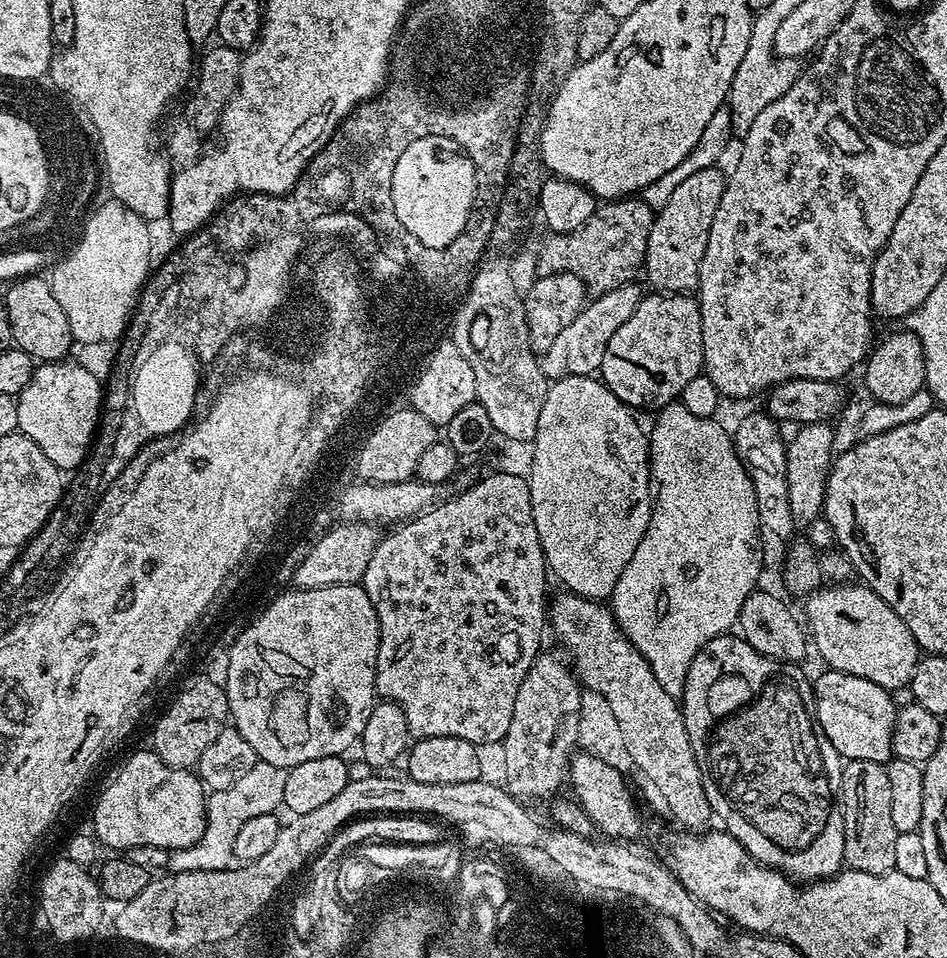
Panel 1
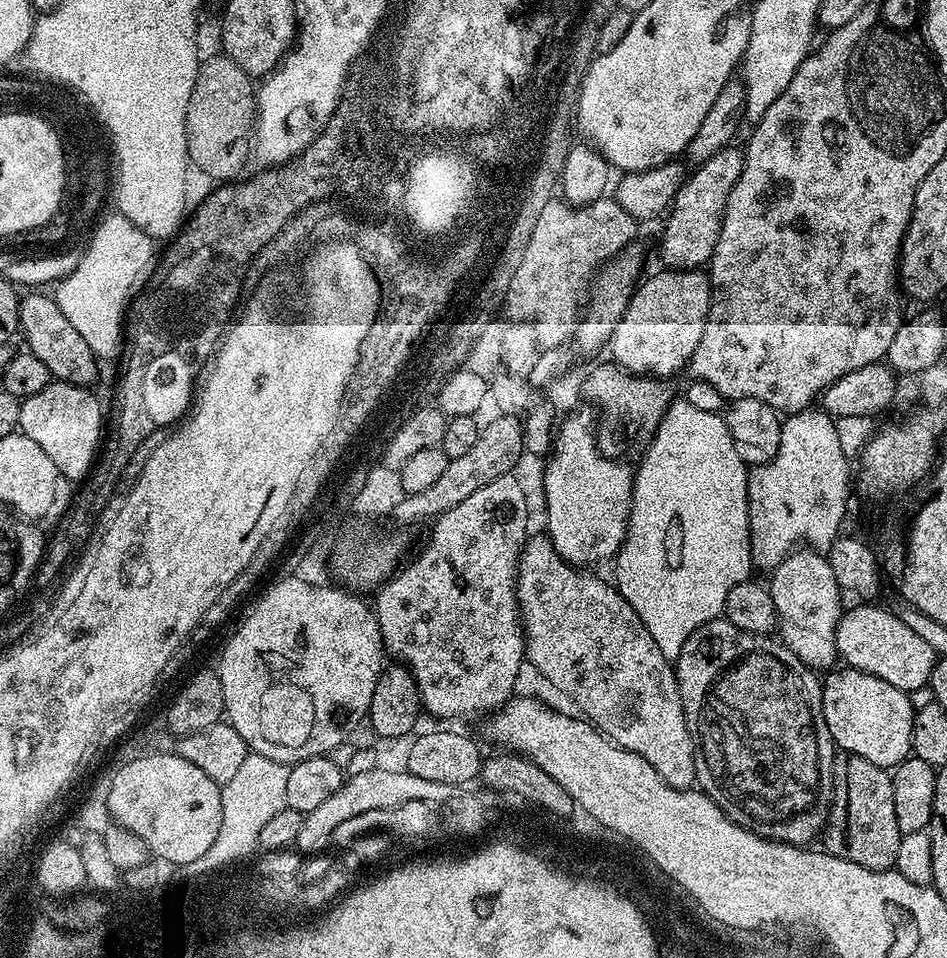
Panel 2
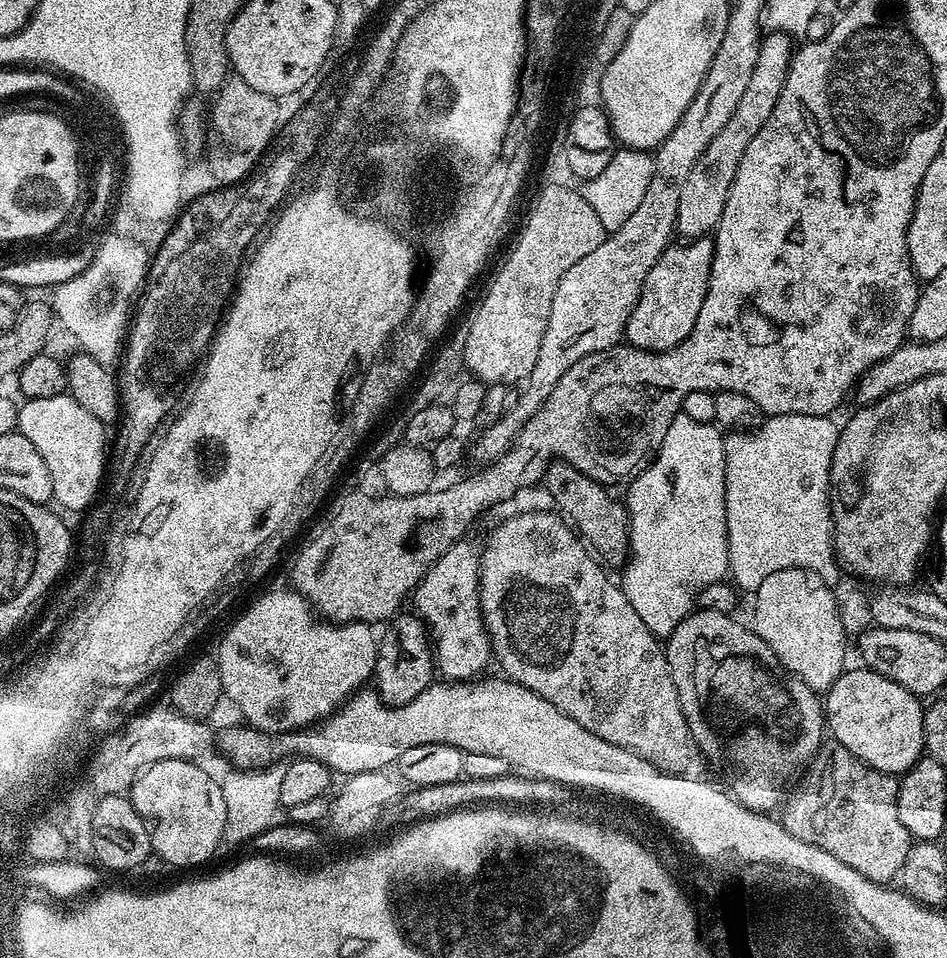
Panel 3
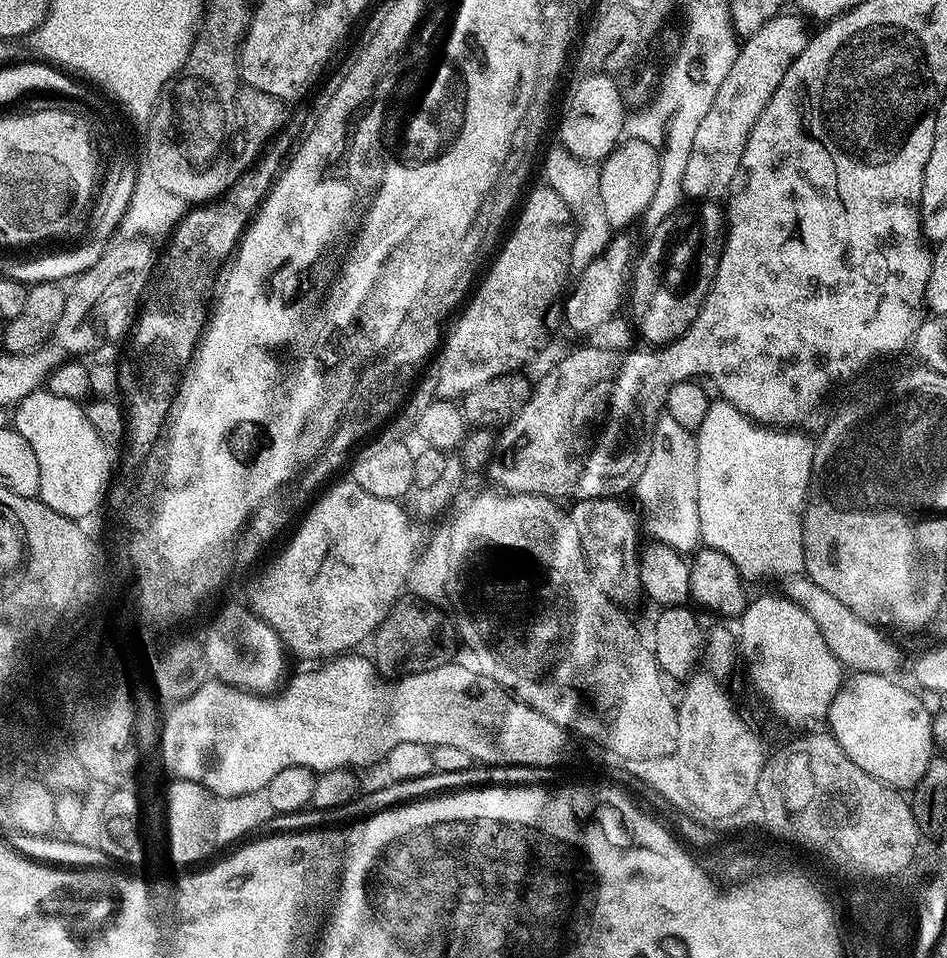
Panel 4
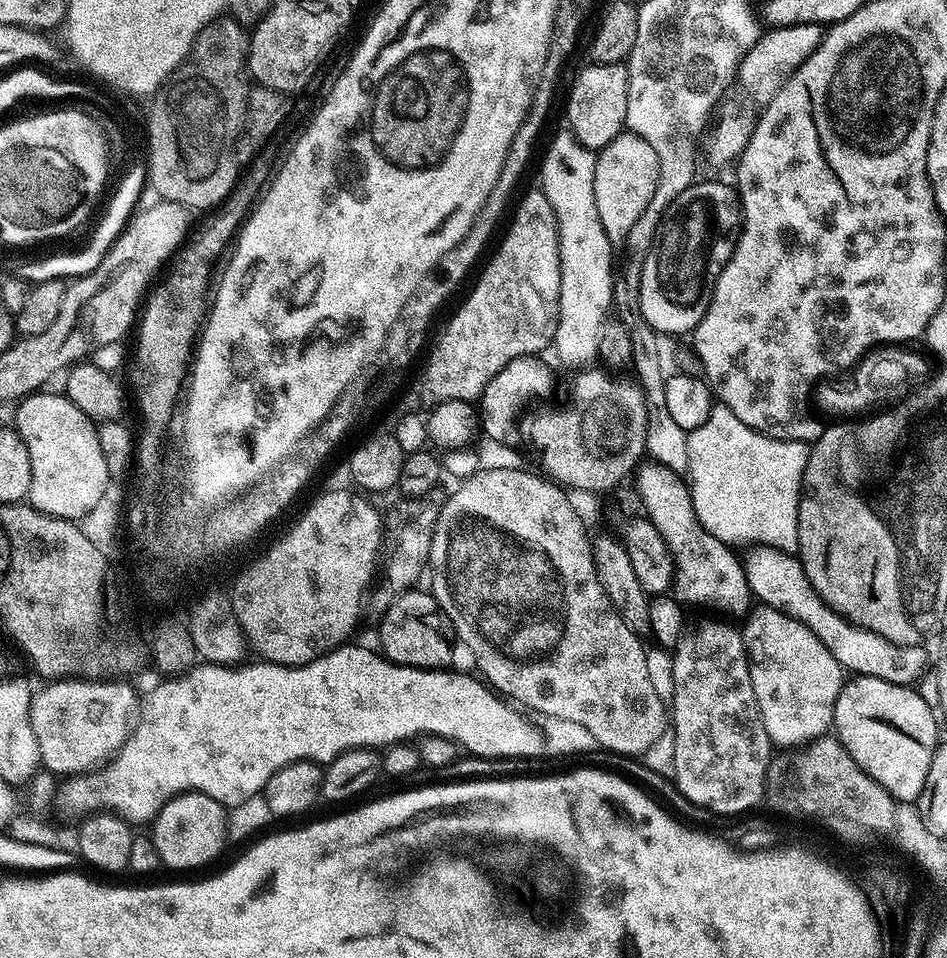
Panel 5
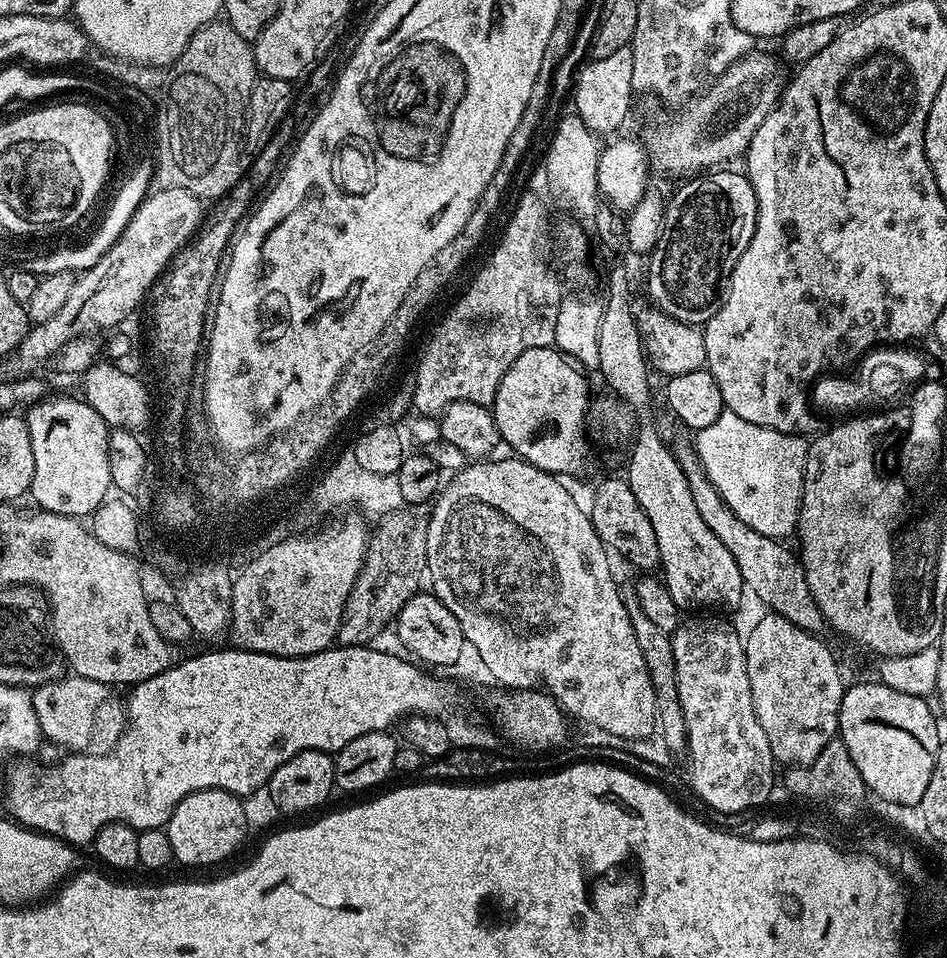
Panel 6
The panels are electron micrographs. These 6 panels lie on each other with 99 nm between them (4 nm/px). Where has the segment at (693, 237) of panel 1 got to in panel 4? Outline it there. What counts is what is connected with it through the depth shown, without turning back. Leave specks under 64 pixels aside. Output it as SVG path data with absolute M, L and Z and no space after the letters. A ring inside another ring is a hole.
M788 15L770 18L758 34L747 37L739 47L737 60L723 79L710 110L702 117L702 123L694 134L694 147L686 162L686 174L682 174L684 195L689 201L720 202L733 191L742 172L742 154L746 150L750 130L754 130L754 122L762 118L766 102L774 98L774 90L778 90L786 70L790 70L794 58L806 50L810 39L810 31L804 25L805 17Z

